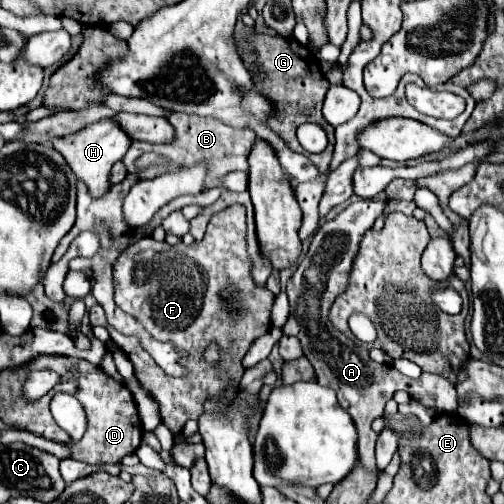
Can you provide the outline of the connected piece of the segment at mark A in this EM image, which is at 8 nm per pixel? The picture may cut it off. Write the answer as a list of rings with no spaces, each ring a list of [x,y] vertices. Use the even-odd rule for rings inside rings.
[[[385,196],[377,201],[357,200],[351,202],[345,210],[341,210],[333,220],[325,222],[313,236],[307,254],[299,260],[293,276],[287,282],[287,296],[289,296],[289,320],[281,328],[283,334],[293,334],[299,338],[303,354],[309,358],[311,366],[315,368],[317,382],[321,386],[329,386],[335,390],[337,400],[343,410],[349,412],[353,418],[357,432],[359,432],[359,456],[367,470],[377,472],[375,466],[375,440],[377,434],[371,430],[371,422],[383,414],[385,402],[393,398],[397,390],[405,390],[417,396],[425,406],[437,408],[439,412],[455,412],[458,408],[458,397],[454,384],[445,376],[423,372],[419,380],[407,378],[397,372],[389,364],[377,364],[369,358],[369,350],[357,346],[349,340],[343,332],[339,332],[333,322],[329,320],[329,308],[341,290],[347,286],[349,270],[353,264],[353,254],[357,254],[357,246],[365,234],[373,226],[373,222],[384,213],[391,198]],[[379,398],[379,400],[377,400]]]

